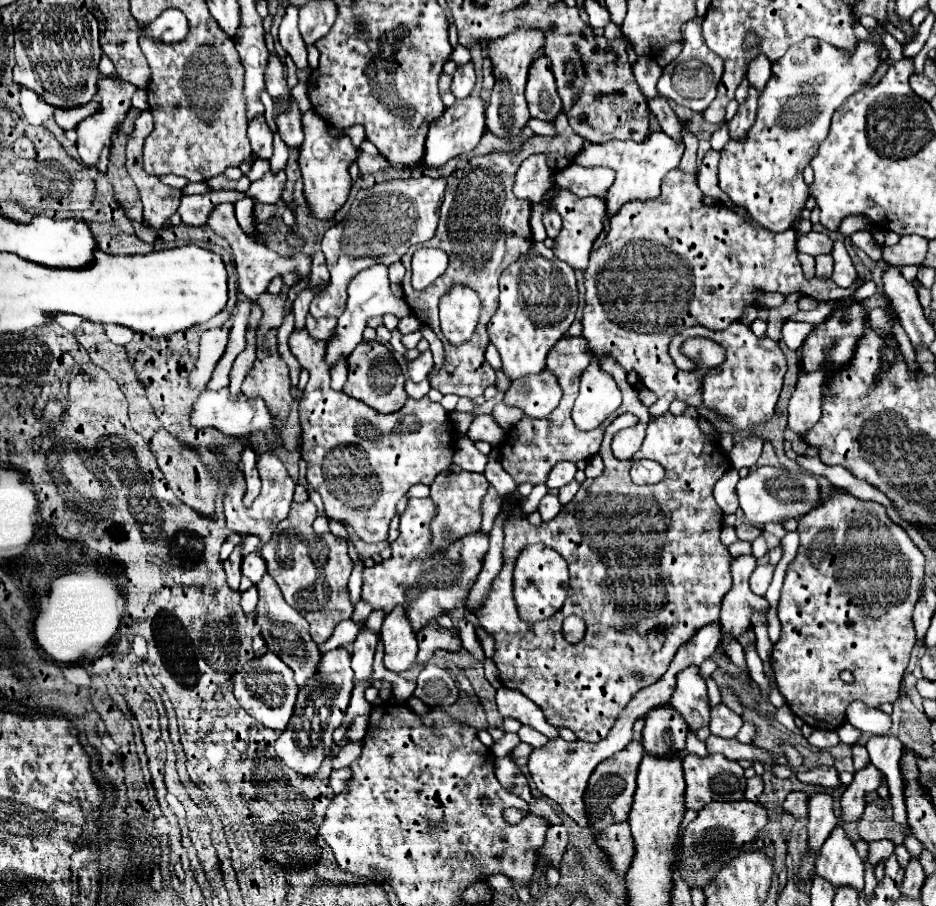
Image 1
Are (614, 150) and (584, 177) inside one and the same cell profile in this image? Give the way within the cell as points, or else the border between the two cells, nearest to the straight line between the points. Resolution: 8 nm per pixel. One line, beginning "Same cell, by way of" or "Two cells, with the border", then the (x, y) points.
Two cells, with the border (574, 163), (588, 168), (601, 166), (612, 168), (613, 171), (616, 171), (616, 179), (613, 181), (612, 186), (610, 186), (608, 195), (605, 198)

